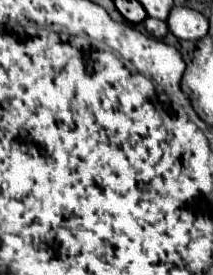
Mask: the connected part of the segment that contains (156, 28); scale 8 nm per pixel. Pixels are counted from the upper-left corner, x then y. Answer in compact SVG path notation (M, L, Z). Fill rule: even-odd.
M147 17L143 23L145 23L145 29L147 29L153 37L157 37L157 39L163 39L163 37L167 35L167 31L169 31L167 23L161 21L161 19L151 19L151 17Z

